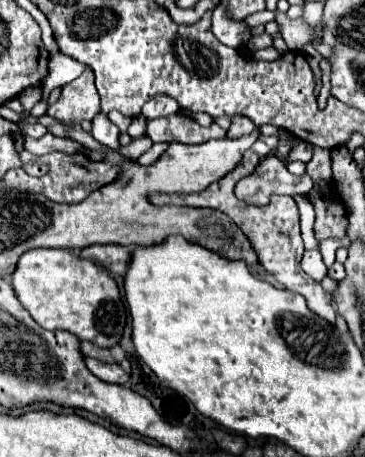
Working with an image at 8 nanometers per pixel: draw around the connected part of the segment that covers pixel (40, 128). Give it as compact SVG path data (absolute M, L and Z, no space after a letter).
M18 121L17 125L20 130L26 131L26 136L30 136L32 138L41 138L48 131L47 128L41 124L28 124L23 121Z

